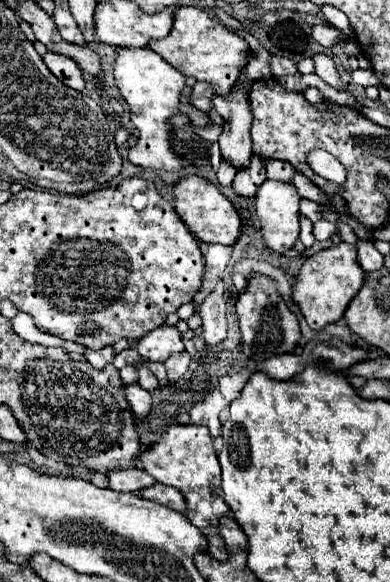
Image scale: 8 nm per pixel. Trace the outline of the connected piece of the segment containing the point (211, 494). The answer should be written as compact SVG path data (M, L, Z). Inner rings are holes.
M174 424L168 426L162 436L148 446L148 450L140 452L140 462L144 470L160 484L174 486L182 492L186 500L186 516L188 520L204 534L208 540L208 554L214 560L226 560L228 552L224 548L224 540L220 540L220 534L216 530L216 524L222 516L228 514L228 506L224 504L222 486L220 486L220 462L216 458L216 452L212 448L212 438L206 426L198 424Z

